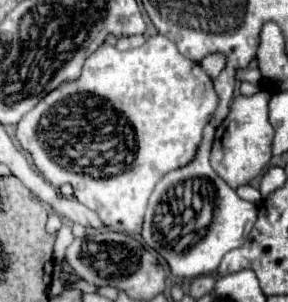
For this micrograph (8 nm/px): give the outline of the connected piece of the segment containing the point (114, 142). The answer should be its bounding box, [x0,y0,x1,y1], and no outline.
[16,35,218,235]

